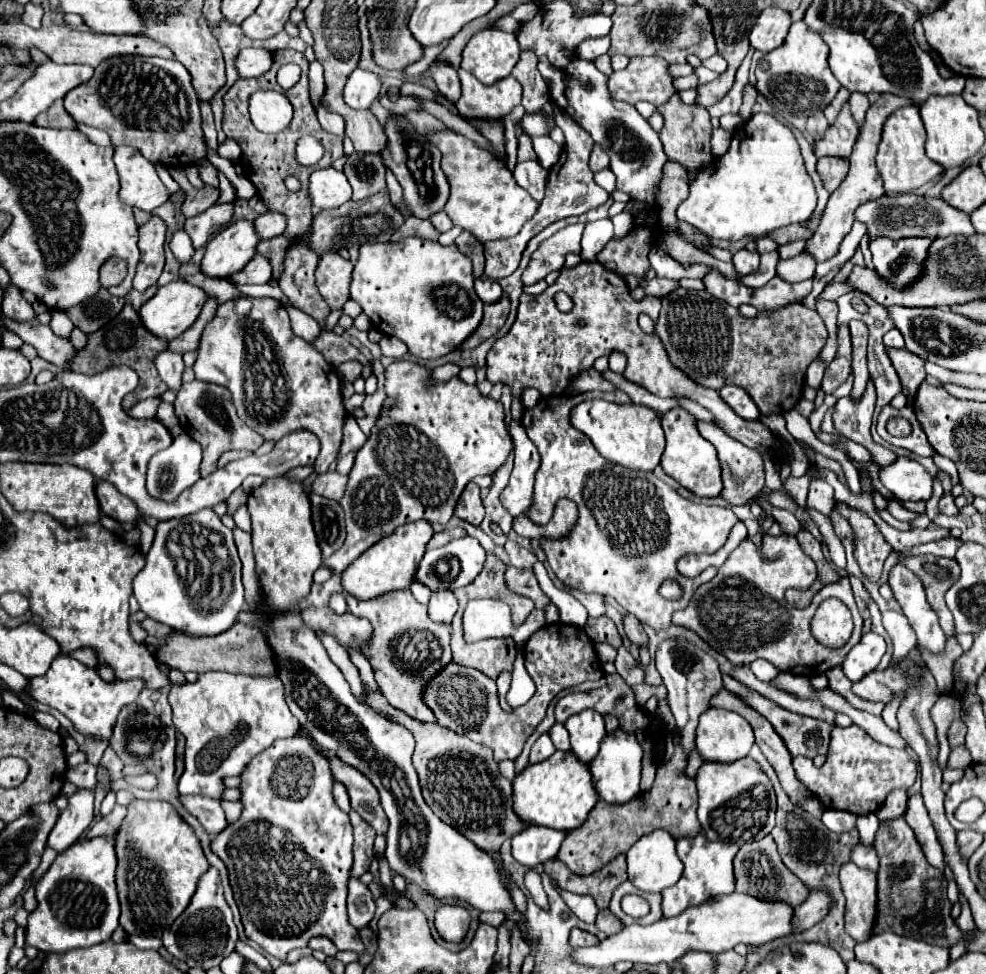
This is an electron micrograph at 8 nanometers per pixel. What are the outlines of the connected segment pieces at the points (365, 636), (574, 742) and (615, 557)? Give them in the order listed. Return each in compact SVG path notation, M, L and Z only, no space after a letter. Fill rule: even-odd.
M323 606L323 608L305 608L299 610L299 614L307 628L311 628L313 632L331 634L343 648L353 648L361 652L363 644L369 644L373 636L371 622L367 618L353 616L351 612L339 616L329 606Z
M583 710L579 714L573 714L565 728L571 736L571 752L583 762L589 764L595 754L599 752L599 744L605 738L605 724L603 716L591 710Z
M619 390L585 392L577 396L547 396L541 398L535 408L525 410L521 424L541 454L533 500L525 514L535 524L545 526L559 498L573 500L579 518L571 532L558 540L539 540L555 576L567 588L611 596L625 612L637 616L641 624L667 630L673 612L685 610L695 590L717 574L717 570L709 570L701 572L697 578L687 578L677 572L679 558L695 552L717 552L739 518L731 508L697 504L683 498L674 488L655 478L653 472L635 472L619 464L615 472L603 472L609 462L595 450L587 436L581 436L569 424L571 408L591 398L605 398L615 404L631 402L631 398ZM665 578L673 578L683 586L683 598L679 602L667 602L657 594Z

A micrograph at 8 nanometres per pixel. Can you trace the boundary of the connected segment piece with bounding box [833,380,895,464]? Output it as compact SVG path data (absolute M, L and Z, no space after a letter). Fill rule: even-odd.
M869 380L861 400L853 400L851 396L837 400L833 422L841 436L859 442L867 450L871 450L877 464L889 464L891 460L895 460L895 454L883 446L877 446L869 434L873 410L875 410L875 388L873 382Z

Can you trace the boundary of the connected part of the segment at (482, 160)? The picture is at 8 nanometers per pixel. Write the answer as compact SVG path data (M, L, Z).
M449 128L427 134L425 138L443 154L441 168L451 186L445 212L449 214L453 224L469 230L479 242L485 244L489 240L513 238L523 228L523 224L533 218L539 202L533 200L531 194L515 182L511 170L503 160Z

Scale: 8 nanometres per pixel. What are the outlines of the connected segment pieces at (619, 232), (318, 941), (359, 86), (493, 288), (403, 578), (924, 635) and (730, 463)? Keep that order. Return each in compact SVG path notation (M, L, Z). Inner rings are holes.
M622 212L611 218L614 226L614 235L622 238L627 235L633 226L633 217L627 212Z
M325 936L313 938L313 940L309 942L309 948L311 948L311 950L321 950L321 952L325 952L327 956L335 956L335 954L337 954L337 948L335 948L333 942L331 942L329 938L325 938Z
M355 70L345 84L343 90L343 100L345 104L349 104L355 110L363 110L369 108L371 102L377 98L381 90L381 82L379 76L373 72L365 72L365 70Z
M477 278L475 280L475 292L483 300L483 304L495 304L503 296L499 282L491 280L491 278Z
M423 520L397 528L391 536L385 536L381 542L373 544L353 564L345 568L345 572L341 574L343 592L357 600L371 600L383 596L385 592L409 588L411 582L415 580L419 560L423 558L425 544L431 540L431 536L433 536L433 528Z
M895 564L889 574L889 586L893 588L897 602L917 632L917 646L929 650L931 654L941 654L945 648L945 634L937 622L935 612L925 600L919 578L909 568Z
M697 420L697 430L701 432L701 436L705 440L709 440L715 450L719 452L719 462L723 466L723 498L731 504L745 504L749 502L751 498L755 498L761 490L763 490L763 478L765 478L765 470L763 470L763 460L761 460L761 454L755 452L753 448L745 446L745 444L739 444L735 438L727 436L719 426L715 424L709 424L709 422L703 422L703 420Z

